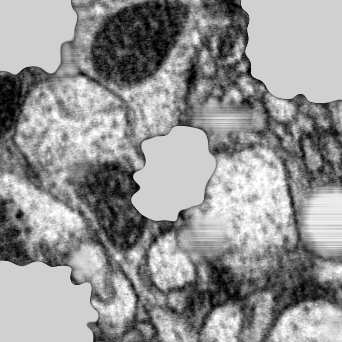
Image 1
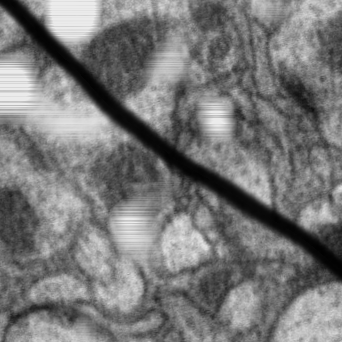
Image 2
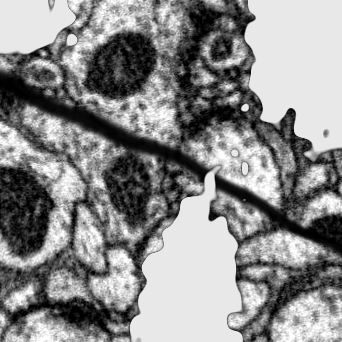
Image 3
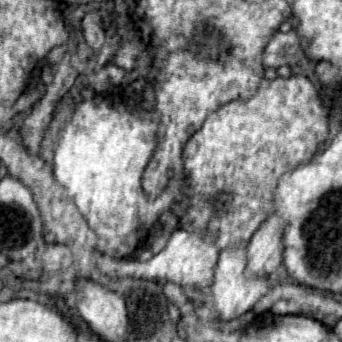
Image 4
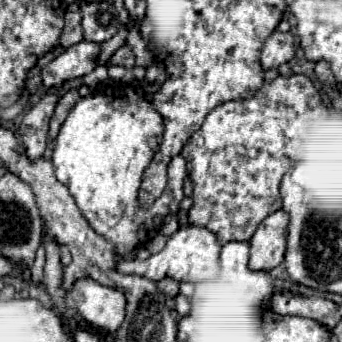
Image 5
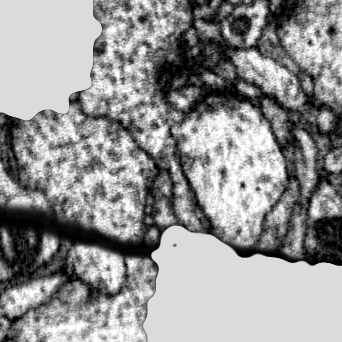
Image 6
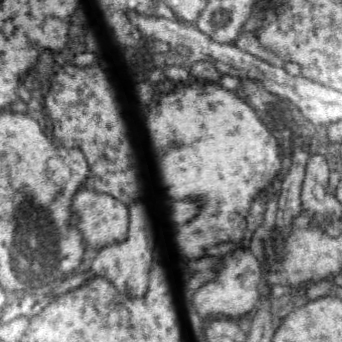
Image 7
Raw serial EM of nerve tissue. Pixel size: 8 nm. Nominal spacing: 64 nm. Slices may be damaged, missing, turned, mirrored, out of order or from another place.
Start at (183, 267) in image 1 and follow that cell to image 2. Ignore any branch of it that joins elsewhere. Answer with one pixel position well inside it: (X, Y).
(178, 248)

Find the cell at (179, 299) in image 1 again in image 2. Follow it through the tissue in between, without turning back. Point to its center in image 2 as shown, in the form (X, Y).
(180, 283)

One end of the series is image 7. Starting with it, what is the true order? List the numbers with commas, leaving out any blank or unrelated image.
7, 6, 5, 4, 3, 2, 1

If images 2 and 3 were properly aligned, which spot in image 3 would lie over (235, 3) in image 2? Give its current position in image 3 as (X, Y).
(236, 6)

